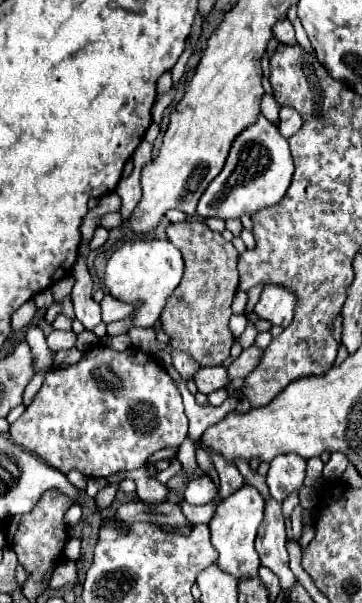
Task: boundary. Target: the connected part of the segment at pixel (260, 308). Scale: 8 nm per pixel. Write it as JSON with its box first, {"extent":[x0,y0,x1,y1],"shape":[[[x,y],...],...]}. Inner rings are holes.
{"extent":[254,286,296,328],"shape":[[[264,286],[260,300],[254,308],[258,318],[268,320],[274,326],[286,328],[294,320],[294,308],[296,308],[296,294],[292,290],[284,290],[284,286]]]}

